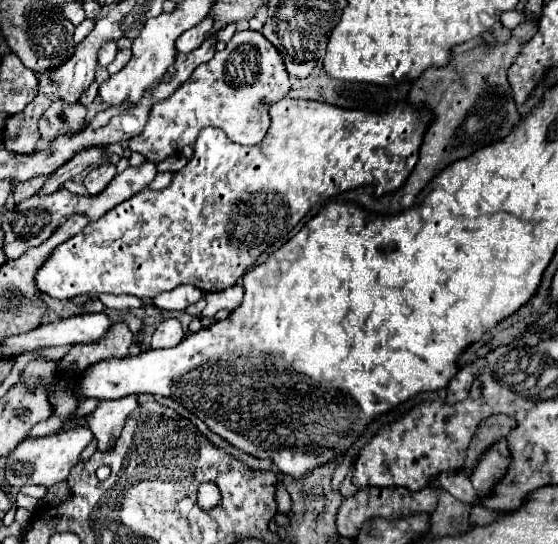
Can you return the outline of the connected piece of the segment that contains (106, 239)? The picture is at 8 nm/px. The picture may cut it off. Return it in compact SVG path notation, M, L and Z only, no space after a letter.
M283 98L279 104L273 104L269 114L271 128L265 140L255 146L233 144L219 128L205 128L193 146L193 158L175 174L169 188L157 192L149 188L141 190L57 246L35 276L37 288L59 300L81 294L95 296L95 292L155 298L181 284L197 286L203 292L231 288L279 236L301 222L311 206L359 186L373 186L377 198L397 192L419 160L419 146L429 124L429 114L417 112L411 106L374 112L345 110L323 102L293 98Z

